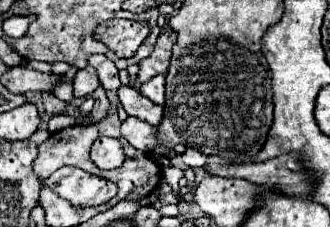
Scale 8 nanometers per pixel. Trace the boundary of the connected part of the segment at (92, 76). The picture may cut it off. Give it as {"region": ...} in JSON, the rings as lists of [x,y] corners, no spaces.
{"region":[[[92,66],[80,68],[74,76],[74,96],[76,98],[86,98],[98,88],[98,84],[100,84],[100,80],[98,80],[98,74]]]}

